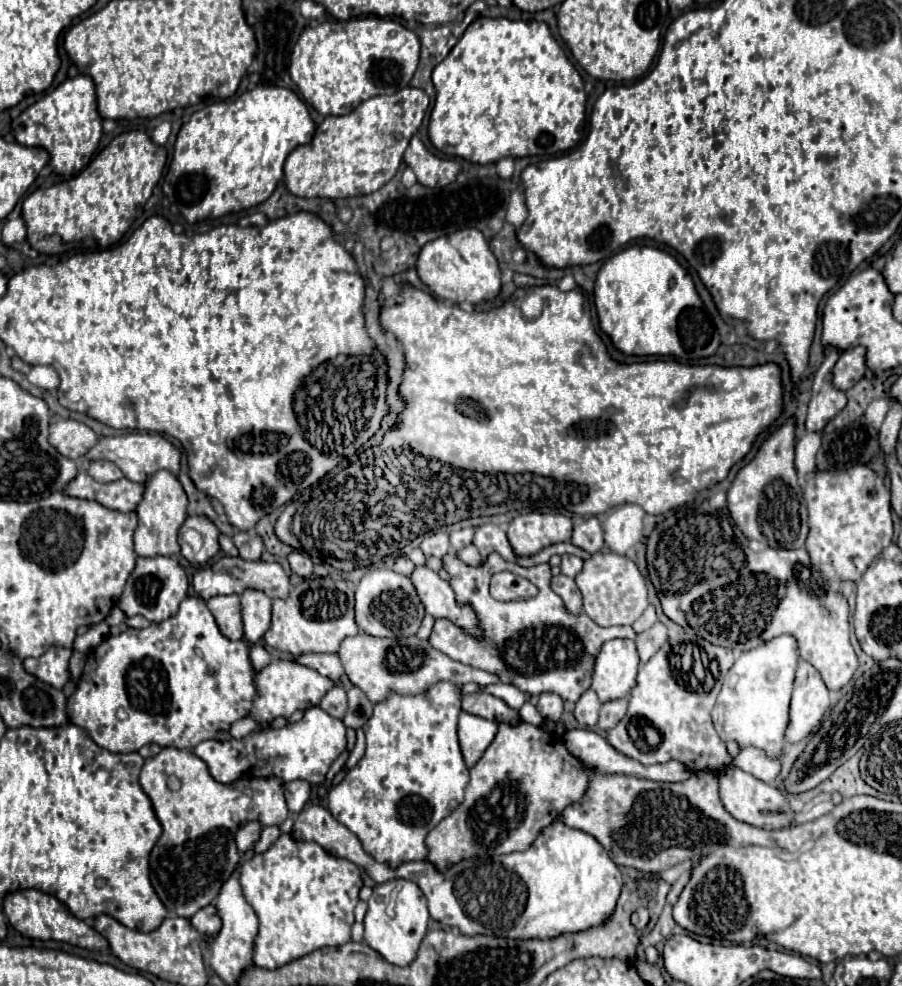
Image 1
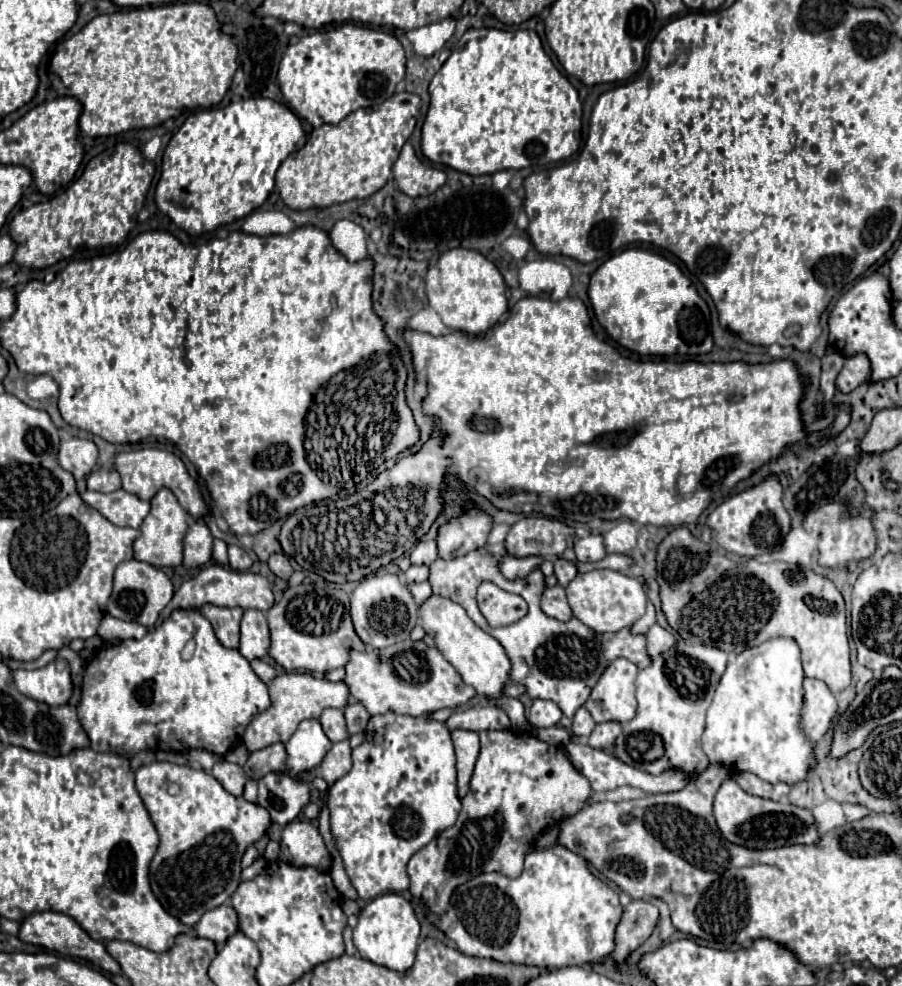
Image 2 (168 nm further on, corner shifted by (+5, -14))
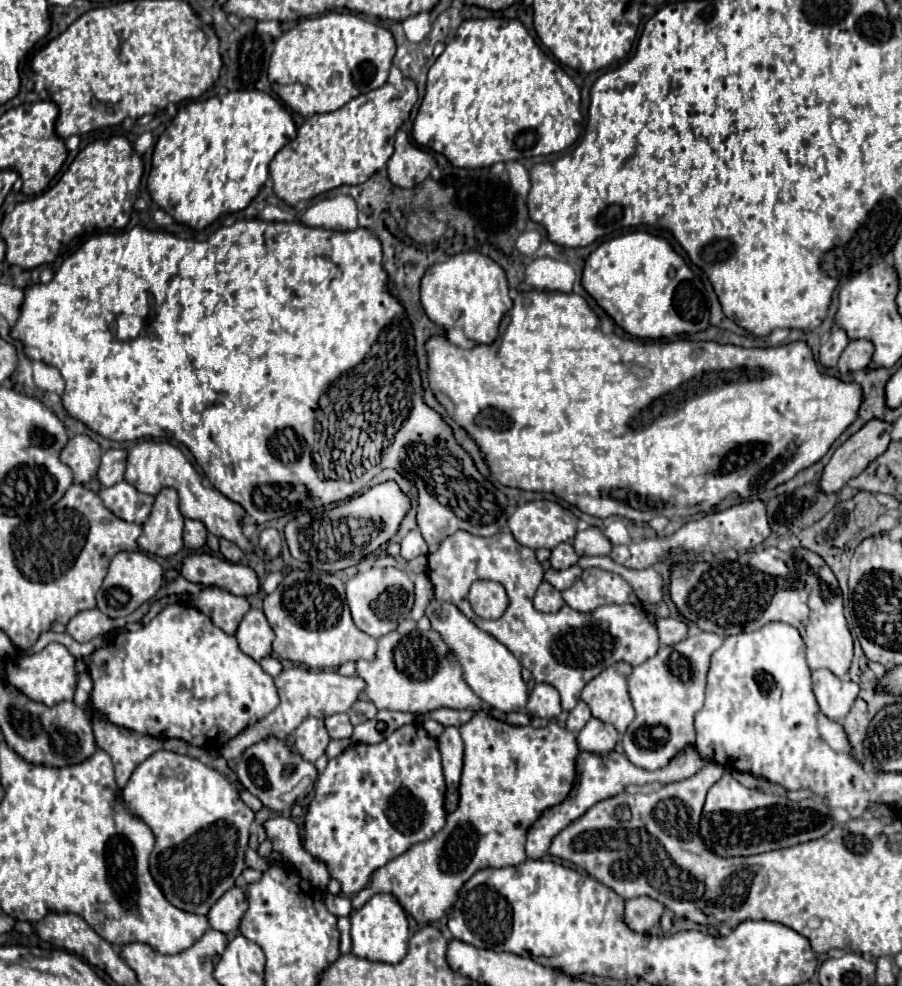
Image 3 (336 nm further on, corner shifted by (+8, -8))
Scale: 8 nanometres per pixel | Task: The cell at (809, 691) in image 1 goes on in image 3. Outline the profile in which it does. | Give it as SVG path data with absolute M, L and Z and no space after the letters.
M828 670L812 672L812 682L820 710L830 720L842 720L850 712L860 690L856 682L842 680Z

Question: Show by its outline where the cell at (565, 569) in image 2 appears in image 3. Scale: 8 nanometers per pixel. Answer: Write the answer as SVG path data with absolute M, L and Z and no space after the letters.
M564 542L564 544L558 544L554 550L552 550L552 556L550 556L550 564L552 568L556 570L564 570L564 568L570 568L578 562L578 554L574 552L572 544Z

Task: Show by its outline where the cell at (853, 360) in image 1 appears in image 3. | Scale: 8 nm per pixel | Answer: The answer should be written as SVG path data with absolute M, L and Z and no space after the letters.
M852 340L838 360L838 370L842 374L866 368L872 362L874 344L870 340Z

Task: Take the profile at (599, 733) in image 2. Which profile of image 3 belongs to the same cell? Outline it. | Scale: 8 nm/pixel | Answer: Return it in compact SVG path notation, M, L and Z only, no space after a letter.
M598 718L588 720L588 724L576 734L578 748L584 752L596 752L604 756L604 752L612 752L618 742L618 732L612 724L604 724Z

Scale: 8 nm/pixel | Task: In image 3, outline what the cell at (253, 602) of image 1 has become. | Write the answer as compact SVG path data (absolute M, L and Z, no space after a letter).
M252 608L242 618L242 622L240 622L238 630L236 630L236 638L238 638L240 650L244 654L248 654L250 658L254 658L256 662L270 656L270 652L272 652L274 632L268 626L268 620L266 620L262 610Z

